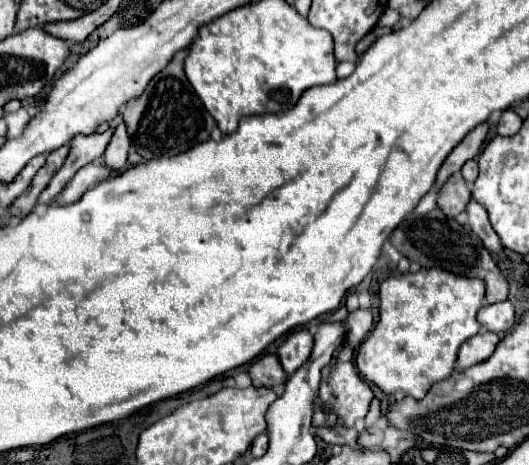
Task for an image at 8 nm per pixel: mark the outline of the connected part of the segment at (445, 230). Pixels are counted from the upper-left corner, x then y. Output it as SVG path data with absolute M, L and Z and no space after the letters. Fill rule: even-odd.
M433 209L423 217L417 217L413 221L401 223L393 235L391 235L391 245L399 249L407 259L421 267L433 267L439 265L443 269L449 269L453 273L461 273L465 277L479 277L487 285L485 293L485 305L505 301L509 295L509 283L491 259L491 253L469 233L465 231L459 223L449 221L441 209Z

